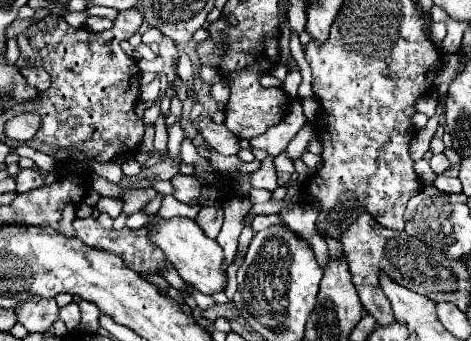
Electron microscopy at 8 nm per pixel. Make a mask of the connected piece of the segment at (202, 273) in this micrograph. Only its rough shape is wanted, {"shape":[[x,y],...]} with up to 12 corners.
{"shape":[[150,216],[148,236],[202,294],[226,284],[222,248],[194,220]]}

